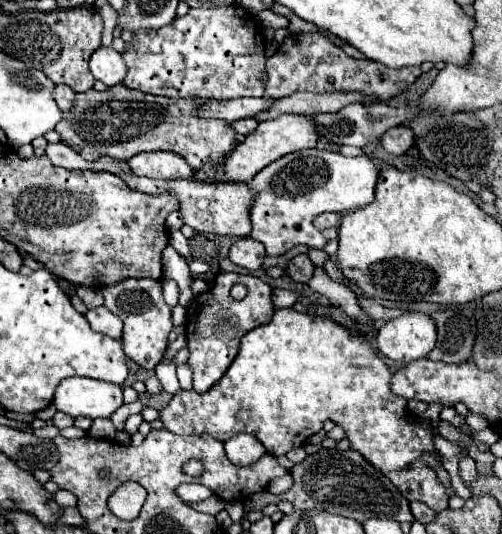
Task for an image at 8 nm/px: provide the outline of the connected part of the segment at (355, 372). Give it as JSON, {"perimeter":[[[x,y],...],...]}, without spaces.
{"perimeter":[[[284,308],[276,310],[268,324],[262,324],[242,336],[232,366],[222,380],[210,388],[210,392],[196,394],[192,390],[182,390],[160,412],[160,420],[174,434],[208,434],[220,442],[226,442],[230,436],[240,432],[248,432],[264,444],[268,454],[274,456],[284,456],[288,450],[302,446],[306,438],[322,430],[324,420],[334,420],[346,430],[350,448],[366,456],[366,460],[370,460],[376,468],[382,468],[402,496],[410,502],[420,500],[438,512],[448,506],[452,488],[444,488],[434,470],[420,460],[422,452],[434,450],[432,434],[420,426],[420,420],[412,412],[406,410],[406,400],[390,392],[390,376],[388,366],[378,358],[366,338],[350,336],[348,330],[330,318],[316,318],[314,322],[308,314],[300,314],[294,308]]]}

